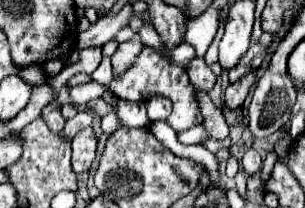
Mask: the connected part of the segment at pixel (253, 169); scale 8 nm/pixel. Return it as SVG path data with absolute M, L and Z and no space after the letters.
M250 148L250 150L244 154L244 158L242 158L242 168L244 168L248 176L256 174L256 172L262 168L262 158L260 158L260 154Z

